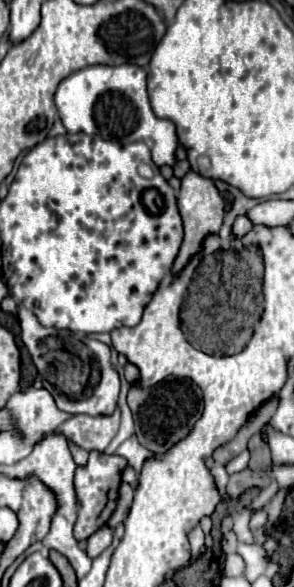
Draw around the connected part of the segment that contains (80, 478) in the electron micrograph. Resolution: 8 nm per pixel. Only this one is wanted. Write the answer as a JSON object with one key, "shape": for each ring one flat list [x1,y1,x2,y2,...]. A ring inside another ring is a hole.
{"shape":[[98,451,89,452,87,466,78,466,74,472,74,488,76,488,76,500,78,500,78,516,74,522,74,538,88,540,98,528,102,528,112,512,116,510,118,502,118,488,114,484,120,484,120,474,128,466,126,458,118,454,107,455]]}

